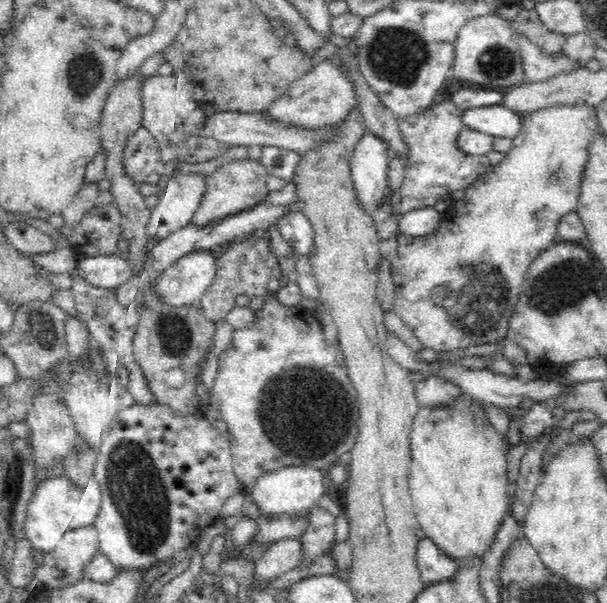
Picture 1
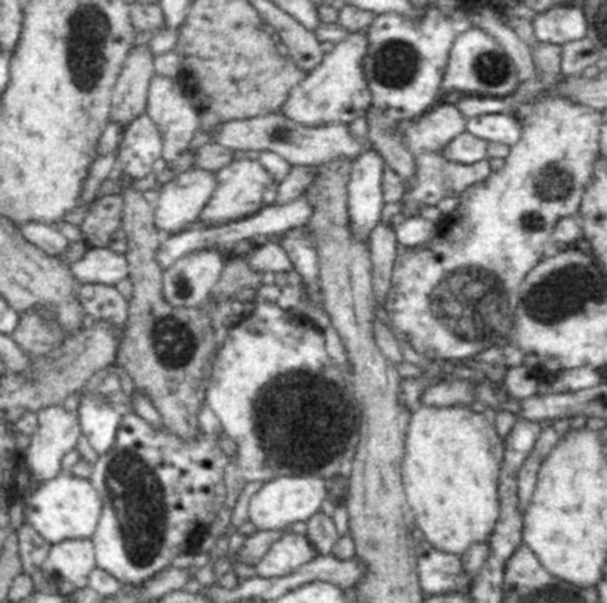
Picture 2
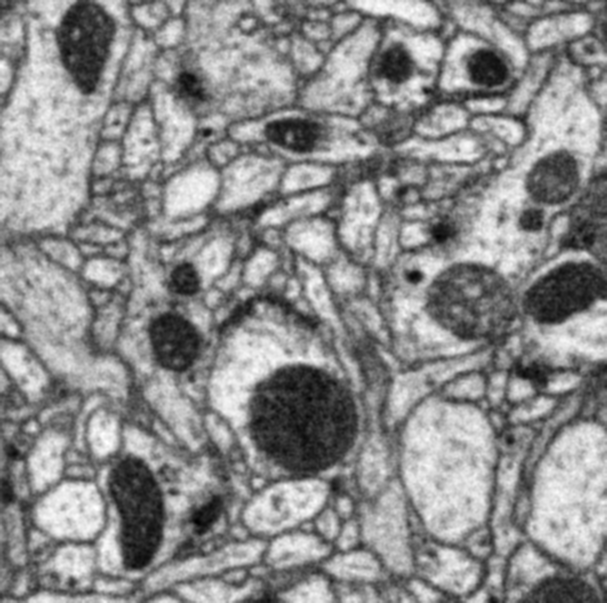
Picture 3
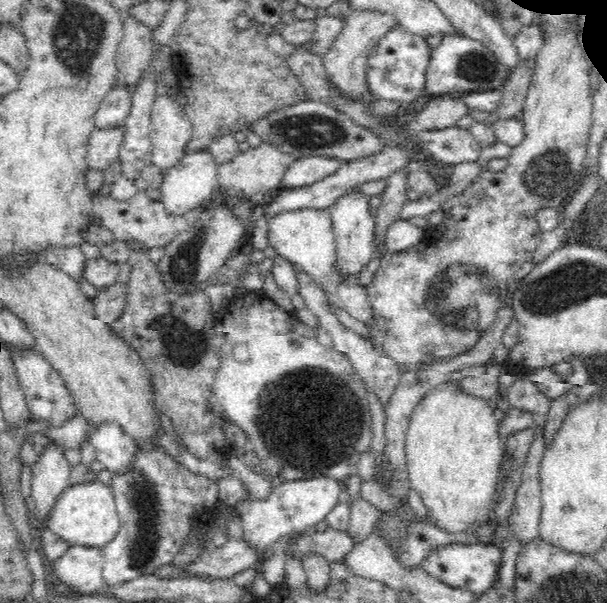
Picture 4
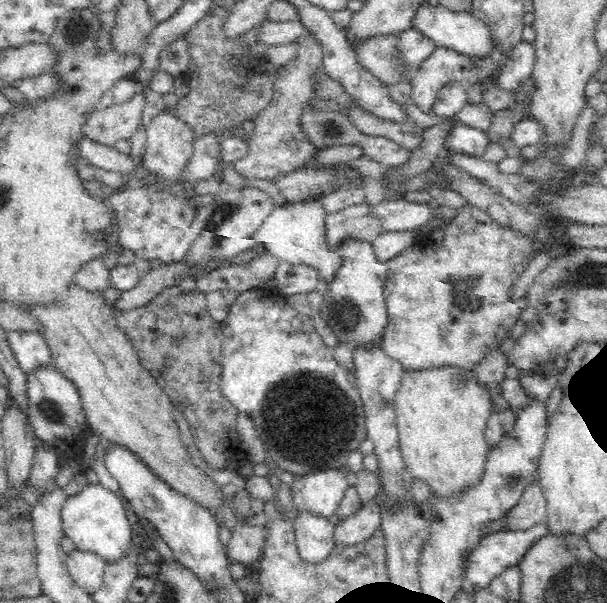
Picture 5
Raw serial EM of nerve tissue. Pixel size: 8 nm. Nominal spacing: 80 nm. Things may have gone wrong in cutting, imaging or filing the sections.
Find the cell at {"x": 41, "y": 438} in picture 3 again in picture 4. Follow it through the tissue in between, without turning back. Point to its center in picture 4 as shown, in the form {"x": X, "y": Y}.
{"x": 51, "y": 474}

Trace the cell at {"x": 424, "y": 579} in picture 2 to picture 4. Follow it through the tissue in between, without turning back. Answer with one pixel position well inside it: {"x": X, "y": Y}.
{"x": 472, "y": 567}

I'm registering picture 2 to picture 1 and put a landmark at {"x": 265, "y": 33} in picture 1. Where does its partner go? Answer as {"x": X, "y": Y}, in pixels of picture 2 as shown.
{"x": 262, "y": 41}

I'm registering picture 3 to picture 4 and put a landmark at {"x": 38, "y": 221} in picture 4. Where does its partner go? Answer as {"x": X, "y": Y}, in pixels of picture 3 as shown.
{"x": 45, "y": 222}

